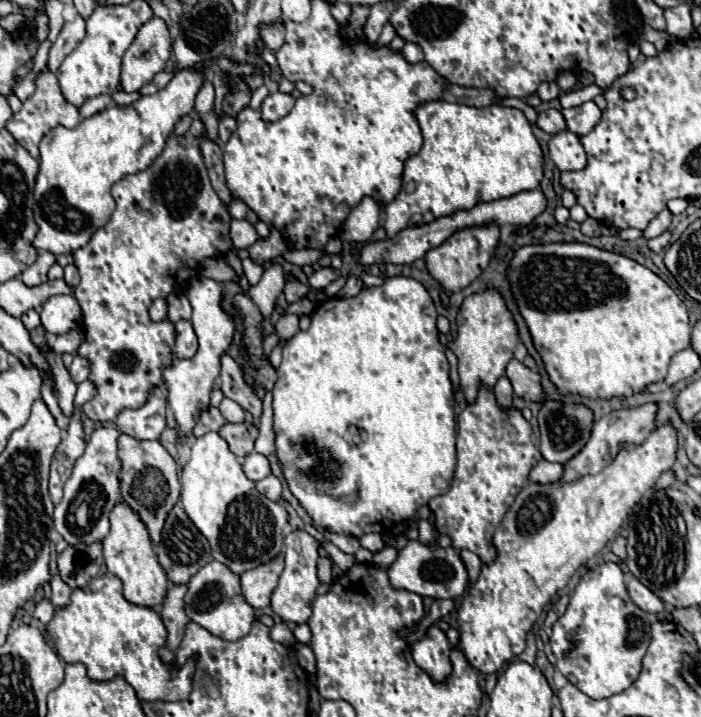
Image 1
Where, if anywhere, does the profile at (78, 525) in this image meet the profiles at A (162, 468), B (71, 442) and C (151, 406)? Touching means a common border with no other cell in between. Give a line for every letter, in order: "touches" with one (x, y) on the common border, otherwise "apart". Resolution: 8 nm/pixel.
A: touches (121, 467)
B: touches (71, 474)
C: touches (117, 428)

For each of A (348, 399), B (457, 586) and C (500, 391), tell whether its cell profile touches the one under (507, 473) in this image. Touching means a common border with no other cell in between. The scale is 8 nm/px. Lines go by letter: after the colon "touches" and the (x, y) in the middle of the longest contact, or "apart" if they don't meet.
A: touches (455, 449)
B: touches (453, 547)
C: touches (498, 402)

